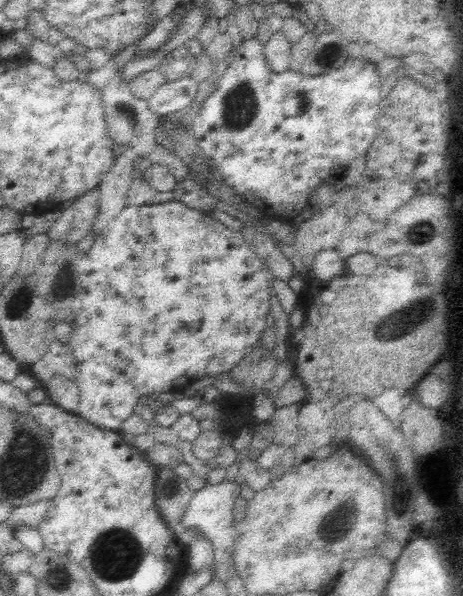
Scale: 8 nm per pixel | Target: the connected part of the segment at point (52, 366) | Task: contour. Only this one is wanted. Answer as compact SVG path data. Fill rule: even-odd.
M57 340L53 341L43 355L31 364L31 370L39 384L43 385L53 374L62 374L74 379L76 370L71 347Z

